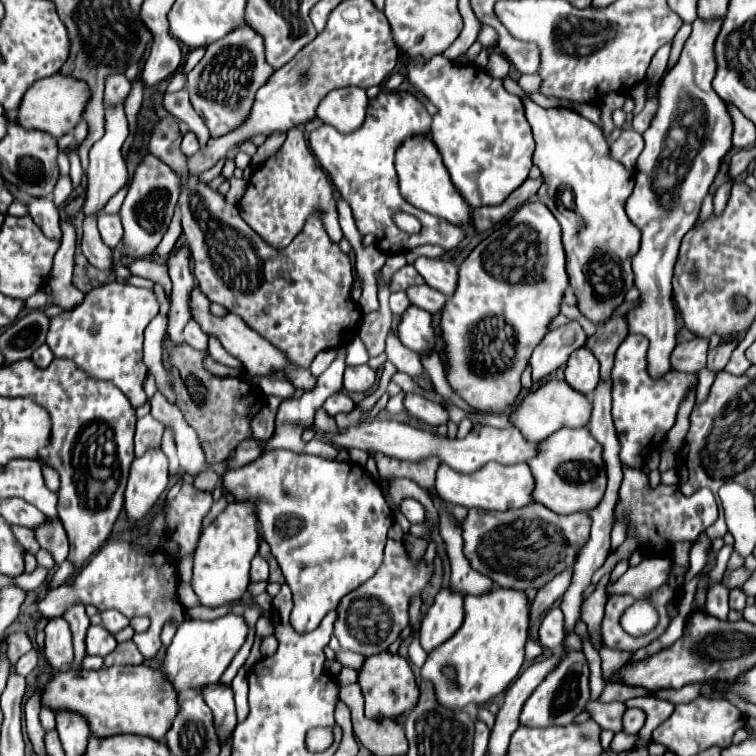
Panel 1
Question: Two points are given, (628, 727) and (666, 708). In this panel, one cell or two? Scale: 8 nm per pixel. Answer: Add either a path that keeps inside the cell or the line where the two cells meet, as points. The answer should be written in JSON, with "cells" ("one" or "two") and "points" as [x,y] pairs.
{"cells":"two","points":[[628,708],[638,707],[639,709],[645,710],[646,721],[644,727],[640,730],[639,734]]}

